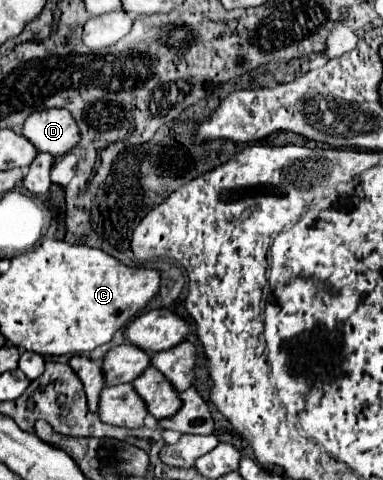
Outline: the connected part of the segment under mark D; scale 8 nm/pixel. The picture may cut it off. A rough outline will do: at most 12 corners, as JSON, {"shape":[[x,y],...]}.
{"shape":[[64,108],[30,114],[26,136],[38,152],[54,158],[80,140]]}

